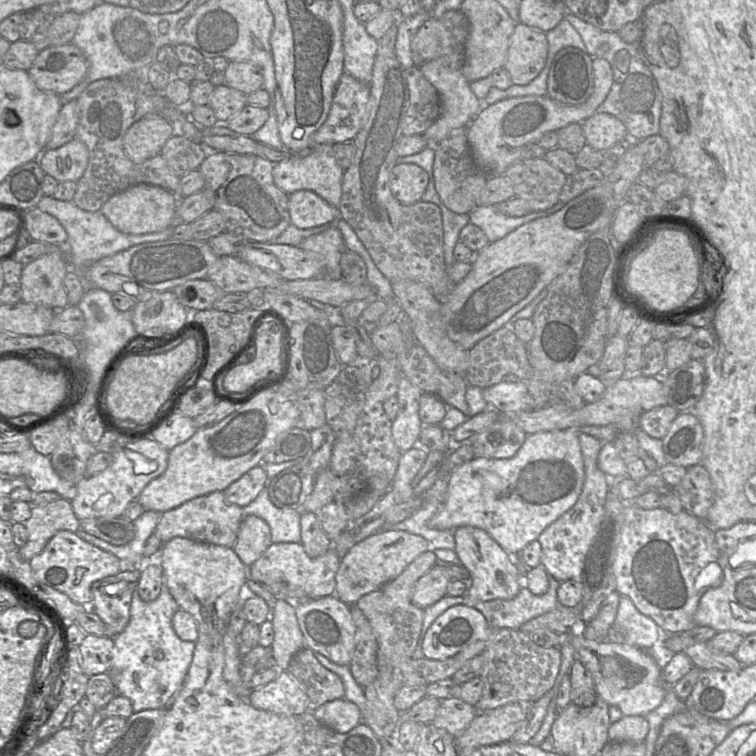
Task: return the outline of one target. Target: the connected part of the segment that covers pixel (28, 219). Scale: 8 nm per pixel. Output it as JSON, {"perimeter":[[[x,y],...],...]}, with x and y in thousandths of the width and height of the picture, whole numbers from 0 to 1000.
{"perimeter":[[[49,272],[36,278],[30,284],[32,303],[45,319],[62,320],[87,327],[89,307],[69,284],[57,280]]]}

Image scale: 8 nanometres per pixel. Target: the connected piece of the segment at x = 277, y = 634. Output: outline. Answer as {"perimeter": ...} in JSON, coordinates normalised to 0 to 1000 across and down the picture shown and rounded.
{"perimeter":[[[366,792],[353,820],[358,820],[362,833],[360,868],[369,888],[380,886],[386,870],[405,856],[392,815],[392,800],[376,792]]]}

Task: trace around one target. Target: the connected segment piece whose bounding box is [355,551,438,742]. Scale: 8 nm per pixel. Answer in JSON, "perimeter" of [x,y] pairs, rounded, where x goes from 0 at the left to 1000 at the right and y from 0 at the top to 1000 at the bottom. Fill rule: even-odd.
{"perimeter":[[[563,729],[542,745],[525,765],[508,772],[501,779],[481,787],[470,799],[488,821],[500,852],[500,893],[492,903],[481,909],[484,934],[479,955],[488,960],[505,981],[515,981],[519,979],[521,970],[528,960],[528,947],[530,942],[522,935],[521,925],[525,915],[533,907],[532,880],[546,872],[545,866],[550,858],[560,825],[561,806],[557,806],[545,798],[546,780],[552,769],[578,745],[579,739],[577,733],[571,729]]]}

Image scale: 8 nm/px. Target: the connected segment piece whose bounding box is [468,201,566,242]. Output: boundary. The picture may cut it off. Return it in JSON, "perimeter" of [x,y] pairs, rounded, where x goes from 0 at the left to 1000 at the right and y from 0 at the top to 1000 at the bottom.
{"perimeter":[[[738,266],[724,278],[701,280],[688,287],[671,286],[657,278],[657,272],[631,272],[619,284],[620,292],[638,303],[648,320],[656,320],[694,295],[739,279],[747,270]]]}

